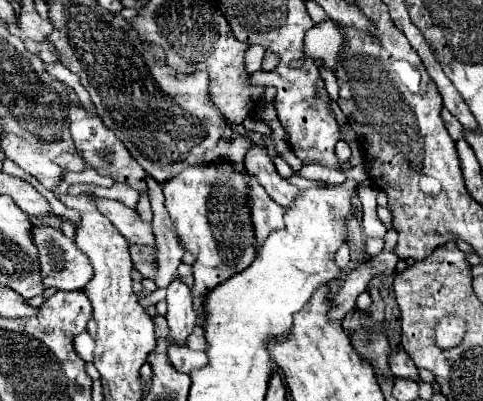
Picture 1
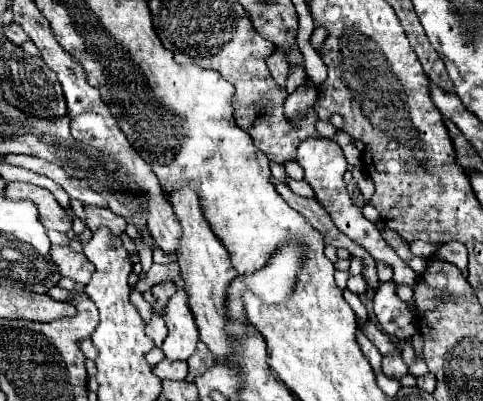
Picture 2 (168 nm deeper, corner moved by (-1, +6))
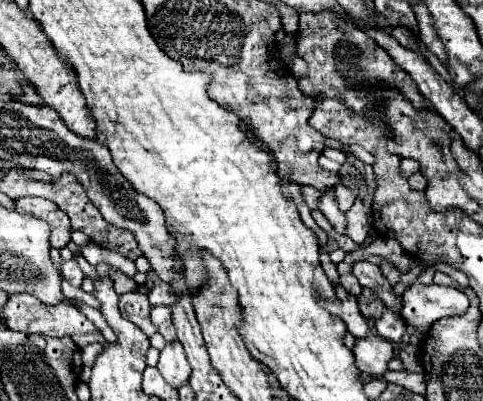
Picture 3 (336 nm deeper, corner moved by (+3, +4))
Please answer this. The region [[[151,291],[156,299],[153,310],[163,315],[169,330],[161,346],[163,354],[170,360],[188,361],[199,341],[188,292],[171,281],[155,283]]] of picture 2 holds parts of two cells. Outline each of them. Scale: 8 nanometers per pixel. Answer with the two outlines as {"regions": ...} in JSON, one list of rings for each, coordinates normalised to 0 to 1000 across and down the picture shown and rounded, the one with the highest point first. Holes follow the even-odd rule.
{"regions":[[[[329,703],[313,713],[315,733],[321,741],[321,756],[317,758],[317,773],[331,786],[337,786],[337,766],[346,758],[346,746],[352,746],[354,736],[362,733],[371,708],[360,708],[360,703]]],[[[377,711],[346,746],[337,791],[350,823],[333,863],[337,883],[352,898],[389,900],[404,883],[412,825],[393,773],[391,733]]]]}

